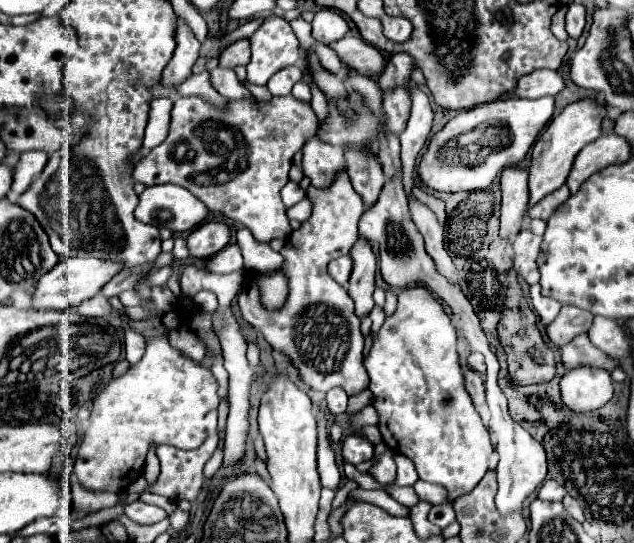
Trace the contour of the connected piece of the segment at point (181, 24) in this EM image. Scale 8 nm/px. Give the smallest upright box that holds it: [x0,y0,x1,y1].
[162,16,200,86]

